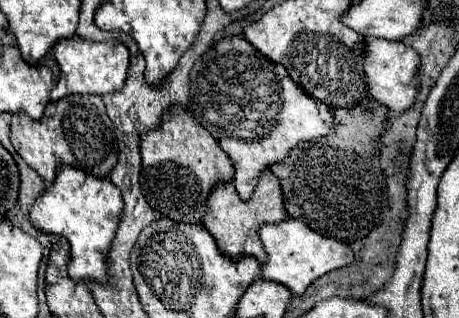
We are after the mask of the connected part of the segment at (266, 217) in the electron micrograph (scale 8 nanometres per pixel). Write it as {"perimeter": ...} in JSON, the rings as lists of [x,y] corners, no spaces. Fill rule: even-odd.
{"perimeter":[[[265,169],[261,173],[257,191],[253,193],[251,201],[241,201],[233,183],[219,183],[209,195],[207,205],[209,205],[209,211],[205,215],[205,229],[213,235],[219,251],[231,259],[239,259],[241,255],[253,255],[259,259],[259,263],[265,263],[267,253],[263,249],[263,243],[259,241],[259,229],[261,225],[281,223],[287,219],[279,179],[269,169]]]}

